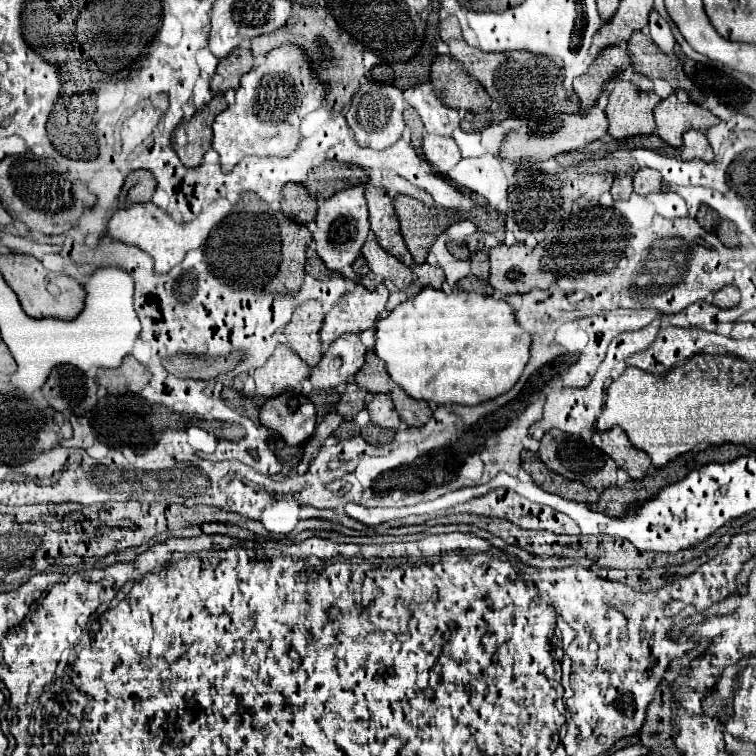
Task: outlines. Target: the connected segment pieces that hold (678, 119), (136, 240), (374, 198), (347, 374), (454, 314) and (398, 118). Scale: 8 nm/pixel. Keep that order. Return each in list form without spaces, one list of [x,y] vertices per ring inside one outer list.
[[[671,94],[657,104],[655,122],[661,140],[665,140],[673,148],[679,148],[685,130],[695,128],[705,132],[707,128],[717,124],[719,118],[693,102],[681,102],[675,94]]]
[[[219,198],[211,206],[207,206],[195,220],[185,222],[185,224],[177,224],[177,222],[171,220],[171,216],[167,212],[157,208],[153,202],[133,204],[125,210],[117,210],[111,216],[105,236],[113,238],[113,240],[119,240],[123,244],[141,248],[143,252],[147,252],[153,258],[155,274],[167,274],[173,266],[177,266],[185,258],[185,254],[189,250],[199,248],[207,240],[209,232],[229,214],[229,210],[231,210],[231,202],[227,198]]]
[[[367,186],[365,200],[369,206],[369,224],[371,224],[371,230],[375,232],[381,248],[385,248],[391,256],[395,256],[403,264],[411,266],[413,258],[411,258],[411,254],[403,242],[403,236],[399,232],[399,220],[397,220],[393,202],[387,196],[387,192],[383,188]]]
[[[345,334],[335,340],[323,354],[321,362],[311,370],[311,384],[315,390],[337,388],[355,376],[365,362],[365,344],[357,334]]]
[[[425,288],[377,322],[375,352],[387,364],[391,380],[415,400],[435,404],[477,406],[503,396],[521,378],[529,362],[529,348],[531,334],[517,324],[511,306],[477,292],[445,294],[435,288]]]
[[[369,82],[359,88],[359,92],[353,96],[353,104],[347,112],[347,122],[353,128],[359,146],[367,146],[373,150],[383,150],[397,142],[405,130],[403,122],[403,112],[405,112],[405,100],[399,88],[391,84],[379,84],[379,82]]]

